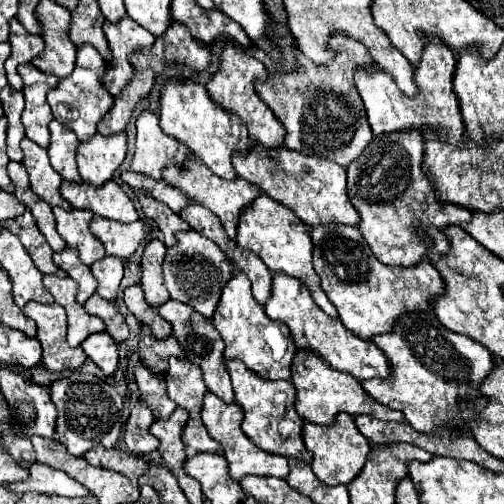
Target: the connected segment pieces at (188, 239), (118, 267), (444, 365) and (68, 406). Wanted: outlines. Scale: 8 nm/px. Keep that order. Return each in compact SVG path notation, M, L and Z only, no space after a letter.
M196 230L180 232L176 234L176 240L176 246L168 248L168 256L164 260L164 284L170 292L170 298L192 306L204 318L212 318L220 302L222 288L234 274L234 266L212 240L204 238Z
M106 256L106 258L92 264L92 274L98 280L96 292L106 300L116 300L116 292L122 282L122 276L124 276L122 260Z
M414 312L414 314L404 314L396 326L396 330L392 330L390 334L380 334L376 338L372 338L372 342L386 354L386 358L392 364L392 376L382 380L382 378L372 378L372 380L364 380L362 388L376 398L376 402L392 408L392 410L400 410L406 418L406 422L424 432L424 434L440 434L440 436L456 436L458 432L468 428L468 420L460 418L460 402L466 402L470 406L470 412L474 414L474 418L478 420L478 410L482 408L484 402L488 398L484 398L484 394L480 394L480 386L484 382L484 378L488 378L488 374L492 374L494 370L494 360L490 356L490 352L476 344L474 340L454 334L450 330L446 330L438 318L432 312Z
M72 372L68 378L58 380L50 386L50 396L58 408L56 438L68 448L72 456L80 458L92 450L92 446L100 444L104 448L114 448L122 430L122 398L112 384L94 374Z

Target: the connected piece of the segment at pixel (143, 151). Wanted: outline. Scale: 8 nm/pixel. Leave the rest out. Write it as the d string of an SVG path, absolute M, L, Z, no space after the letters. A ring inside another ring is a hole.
M142 112L136 120L136 154L132 160L132 170L156 180L162 180L164 166L174 166L176 150L184 144L176 142L172 136L164 134L158 124L158 116L152 112Z

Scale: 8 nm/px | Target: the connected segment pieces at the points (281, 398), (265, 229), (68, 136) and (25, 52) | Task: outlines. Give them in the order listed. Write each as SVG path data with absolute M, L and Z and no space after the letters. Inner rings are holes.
M226 360L230 378L232 378L232 388L236 394L236 404L244 412L242 420L242 430L252 442L270 454L278 456L296 456L302 458L304 462L312 462L312 454L306 450L302 442L302 426L304 420L296 414L296 388L292 386L290 380L286 382L268 382L266 378L260 378L258 374L252 374L242 362L236 360Z
M260 194L260 198L254 200L254 204L250 208L246 208L240 216L240 224L238 224L238 238L236 244L240 244L240 250L248 250L252 254L256 254L272 274L284 272L288 276L298 278L312 294L314 302L332 318L338 318L336 308L332 306L332 302L328 302L328 296L324 294L322 286L320 286L320 278L314 270L312 264L312 236L310 236L310 228L304 226L300 222L300 218L296 218L296 214L292 214L292 210L288 210L286 206L274 202L272 198L268 198L266 194Z
M56 120L50 122L50 134L52 148L48 148L48 156L54 170L62 174L62 178L68 182L82 182L76 166L76 146L80 144L76 134Z
M12 18L12 22L10 22L10 40L8 42L12 44L12 54L6 60L8 82L14 90L22 90L20 76L18 76L16 68L18 68L18 64L30 62L32 58L36 58L44 52L44 38L36 36L36 34L28 34L24 30L24 26L20 24L20 20Z

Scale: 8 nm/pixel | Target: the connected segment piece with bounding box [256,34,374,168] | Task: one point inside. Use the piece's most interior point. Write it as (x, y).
(320, 108)

